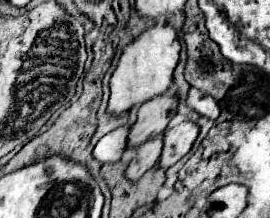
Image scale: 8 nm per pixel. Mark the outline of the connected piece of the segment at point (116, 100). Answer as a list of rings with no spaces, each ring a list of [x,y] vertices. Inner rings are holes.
[[[155,24],[141,32],[137,38],[133,38],[123,48],[119,64],[111,76],[109,112],[121,114],[125,110],[131,110],[139,102],[147,102],[153,96],[167,92],[173,82],[173,70],[179,62],[179,52],[181,52],[179,34],[169,24]]]

